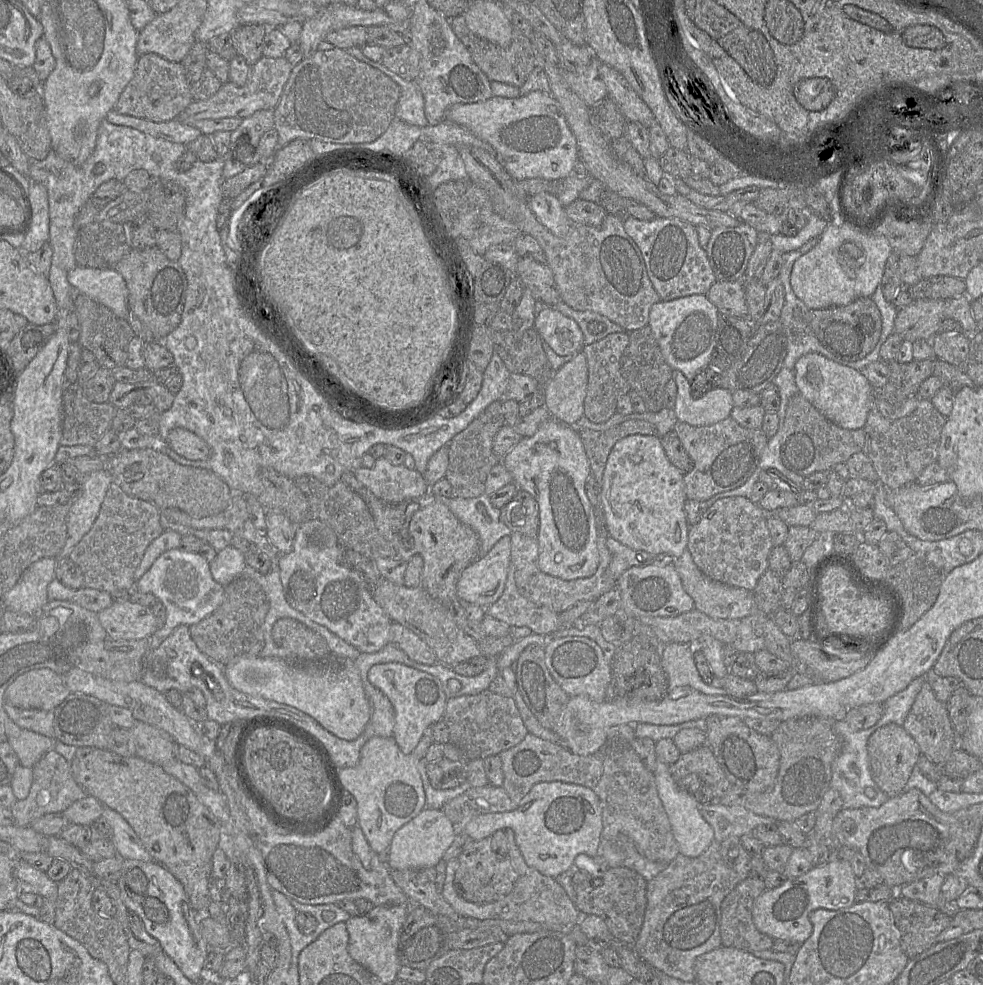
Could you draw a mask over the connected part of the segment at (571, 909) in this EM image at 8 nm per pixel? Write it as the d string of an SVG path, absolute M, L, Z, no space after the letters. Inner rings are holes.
M503 829L508 840L508 850L513 866L518 874L515 886L510 894L490 903L472 903L461 898L454 887L454 877L459 867L458 858L446 863L446 875L442 896L454 908L459 916L478 920L502 919L508 921L531 921L555 928L571 928L577 926L582 914L576 908L574 901L566 894L564 888L555 878L546 876L526 864L523 855L516 844L512 829Z

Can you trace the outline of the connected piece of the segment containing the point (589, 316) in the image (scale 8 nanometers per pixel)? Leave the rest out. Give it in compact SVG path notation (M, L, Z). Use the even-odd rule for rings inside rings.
M563 301L552 307L578 324L583 333L585 345L597 342L611 333L625 331L621 326L599 313L574 310Z

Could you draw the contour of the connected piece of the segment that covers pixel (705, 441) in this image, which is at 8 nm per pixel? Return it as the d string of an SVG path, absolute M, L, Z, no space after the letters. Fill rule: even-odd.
M728 417L710 426L691 426L677 421L673 427L692 460L692 469L683 477L687 499L704 501L743 485L759 464L769 438L762 429L747 429Z

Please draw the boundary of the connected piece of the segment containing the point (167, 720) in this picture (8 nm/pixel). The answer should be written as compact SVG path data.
M75 666L62 675L70 692L84 693L94 696L100 701L128 709L136 721L144 722L168 733L177 745L182 745L205 759L210 758L216 751L214 742L207 741L181 709L173 707L164 693L149 687L140 680L132 682L112 681L86 672Z

